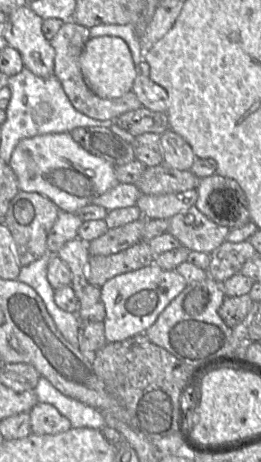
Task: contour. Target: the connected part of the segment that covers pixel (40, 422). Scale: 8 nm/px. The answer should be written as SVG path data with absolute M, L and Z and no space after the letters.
M38 402L30 410L31 430L38 435L54 435L72 428L68 418L50 403Z

